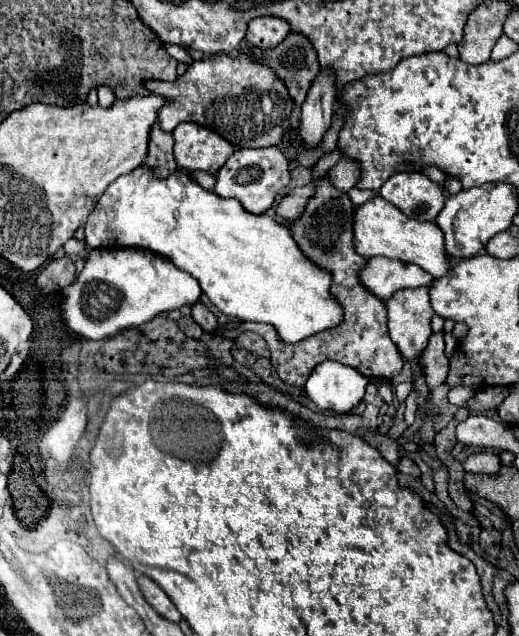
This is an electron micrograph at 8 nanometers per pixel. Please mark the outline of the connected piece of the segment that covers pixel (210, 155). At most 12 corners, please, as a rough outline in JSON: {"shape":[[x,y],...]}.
{"shape":[[181,123],[173,131],[177,165],[217,173],[233,145]]}

